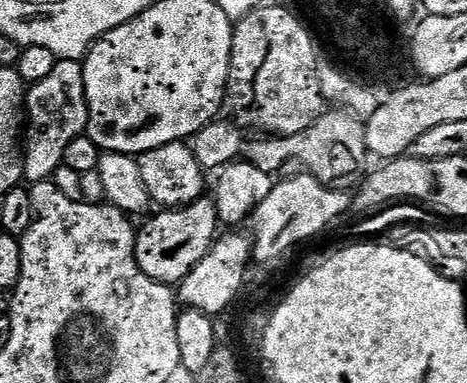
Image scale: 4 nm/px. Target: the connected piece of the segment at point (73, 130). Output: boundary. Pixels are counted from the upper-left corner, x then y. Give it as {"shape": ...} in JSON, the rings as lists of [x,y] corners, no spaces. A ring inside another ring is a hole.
{"shape":[[[59,59],[55,63],[51,75],[47,75],[47,79],[28,86],[25,94],[25,111],[27,114],[27,140],[23,145],[25,150],[25,181],[36,183],[50,180],[54,176],[53,172],[65,165],[65,156],[71,143],[76,137],[82,136],[89,127],[84,64],[81,61],[62,61]]]}

